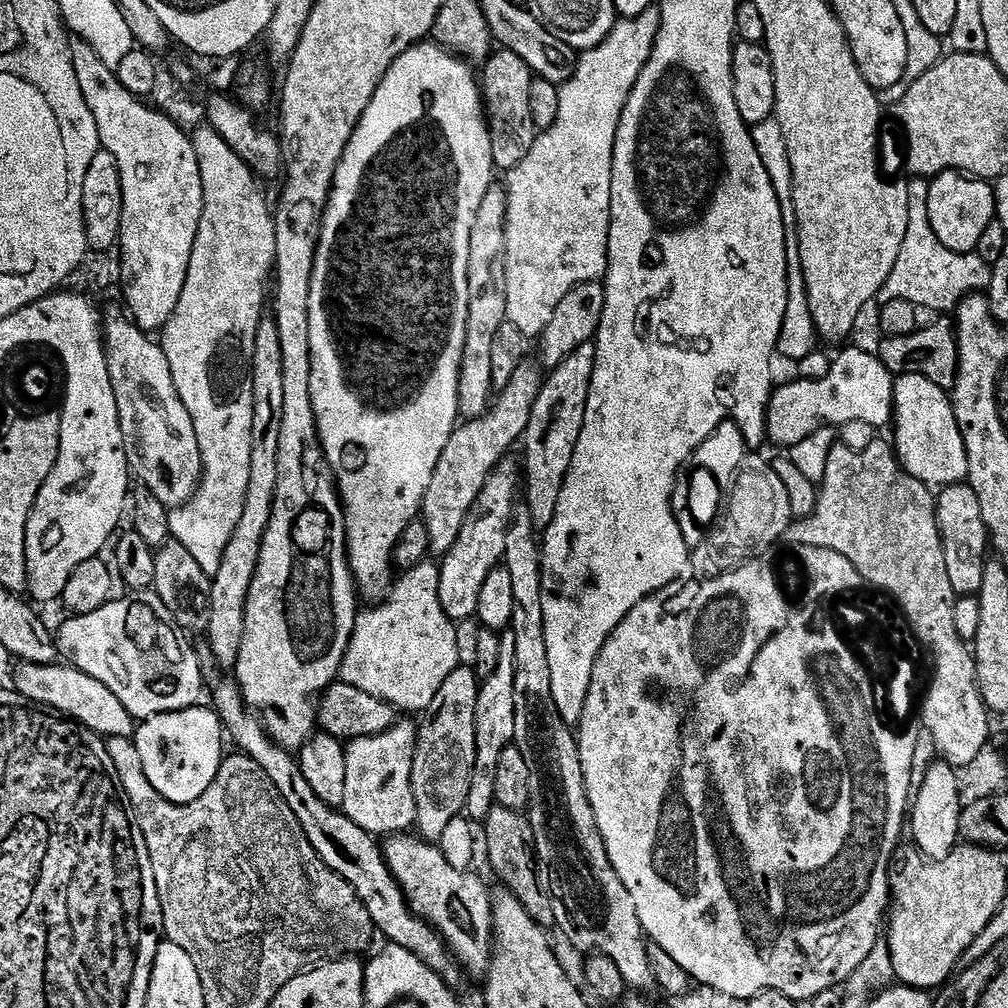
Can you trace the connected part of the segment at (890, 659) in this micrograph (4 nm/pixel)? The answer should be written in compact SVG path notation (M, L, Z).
M750 563L750 564L741 564L741 565L740 565L740 567L739 567L739 568L734 568L734 569L731 569L731 570L724 570L724 571L721 571L721 572L720 572L720 573L719 573L719 574L716 574L716 575L720 575L720 576L712 576L712 577L710 577L710 578L709 578L709 580L704 580L704 581L702 581L702 582L701 582L701 584L699 584L699 582L698 582L698 581L696 581L696 580L692 580L692 581L690 581L690 582L689 582L689 584L684 584L684 583L685 583L685 582L677 582L677 583L674 583L674 584L671 584L671 585L670 585L670 586L666 586L666 587L665 587L665 588L663 588L663 589L662 589L662 590L658 590L658 591L657 591L657 592L656 592L656 593L655 593L655 594L654 594L654 595L653 595L653 596L647 596L647 598L645 598L645 600L643 600L643 601L642 601L642 602L638 602L638 606L634 606L634 610L630 610L630 614L626 614L626 618L622 618L622 622L621 622L621 623L620 623L620 624L619 624L619 625L618 625L618 627L616 627L616 628L615 628L615 629L614 629L614 631L613 631L613 632L612 632L612 633L611 633L611 634L610 634L610 638L609 638L609 639L608 639L608 640L607 640L607 641L606 641L606 643L604 643L604 645L603 645L603 646L602 646L602 650L601 650L601 651L600 651L600 653L599 653L599 654L598 654L598 658L597 658L597 659L596 659L596 665L595 665L595 666L594 666L594 670L593 670L593 671L592 671L592 681L591 681L591 682L590 682L590 690L589 690L589 691L588 691L588 693L587 693L587 694L586 694L586 710L582 710L582 714L581 714L581 715L580 715L580 723L579 723L579 725L578 725L578 743L579 743L579 746L580 746L580 761L581 761L581 762L582 762L582 774L583 774L583 775L584 775L584 781L585 781L585 782L586 782L586 794L587 794L587 795L588 795L588 797L589 797L589 798L590 798L590 806L591 806L591 807L592 807L592 809L593 809L593 810L594 810L594 818L595 818L595 819L596 819L596 821L597 821L597 822L598 822L598 830L599 830L599 831L600 831L600 833L601 833L601 834L602 834L602 842L603 842L603 843L604 843L604 845L605 845L605 846L606 846L606 854L607 854L607 855L608 855L608 857L609 857L609 858L610 858L610 862L611 862L611 863L612 863L612 865L613 865L613 866L614 866L614 870L615 870L615 871L616 871L616 873L617 873L617 874L618 874L618 878L622 878L622 886L626 886L626 890L630 890L630 898L634 898L634 907L636 907L636 909L638 909L638 918L639 918L639 919L640 919L640 924L641 924L641 926L642 926L642 927L644 927L644 935L645 935L645 937L647 937L647 939L648 939L648 940L649 940L649 941L651 941L651 943L653 943L653 944L657 944L657 945L658 945L658 946L662 946L662 950L666 950L666 954L670 954L670 958L674 958L674 962L678 962L678 966L682 966L682 970L686 970L686 974L687 974L687 975L688 975L688 977L690 977L690 978L691 978L691 979L692 979L692 980L693 980L693 981L695 981L695 983L696 983L696 984L697 984L697 985L704 985L704 986L706 986L706 987L712 987L712 988L713 988L713 989L714 989L714 990L716 990L716 991L722 991L722 992L723 992L723 994L730 994L730 996L731 996L731 997L733 997L733 998L736 998L736 999L746 999L746 1000L748 1000L748 1001L750 1001L750 1000L752 1000L752 999L753 999L753 998L755 998L755 996L758 996L758 995L761 995L761 994L762 994L762 993L764 993L764 992L768 992L768 991L778 991L778 992L781 992L781 993L782 993L782 994L784 994L784 995L786 995L786 996L788 996L788 997L789 997L789 999L791 999L791 1000L793 1000L793 1001L795 1001L795 1002L802 1002L802 1000L805 1000L805 1002L811 1002L811 1001L813 1001L813 1000L815 1000L815 998L816 998L816 996L817 996L817 995L818 995L818 994L822 994L822 993L823 993L823 992L831 992L831 991L833 991L833 989L835 989L835 988L836 988L836 987L837 987L837 986L840 986L840 985L843 985L843 984L844 984L844 983L845 983L845 982L846 982L846 981L847 981L847 980L848 980L848 979L849 979L849 978L850 978L850 974L854 974L854 970L858 970L858 966L862 966L862 962L863 962L863 960L864 960L864 959L865 959L865 958L866 958L866 954L870 954L870 950L874 950L874 946L875 946L875 945L876 945L876 944L878 944L878 943L881 943L881 940L882 940L882 929L883 929L883 928L884 928L884 927L885 927L885 924L886 924L886 913L887 913L887 911L888 911L888 909L889 909L889 907L890 907L890 889L889 889L889 887L888 887L888 870L889 870L889 868L891 868L891 866L892 866L892 858L893 858L893 856L895 856L895 854L896 854L896 850L897 850L897 847L898 847L898 845L899 845L899 844L900 844L900 843L901 843L901 840L900 840L900 831L902 831L902 832L904 832L904 831L905 831L905 828L906 828L906 817L907 817L907 816L908 816L908 815L909 815L909 812L910 812L910 797L911 797L911 796L912 796L912 795L913 795L913 792L914 792L914 782L913 782L913 784L912 784L912 763L914 763L914 762L915 762L915 760L916 760L916 747L918 747L918 746L919 746L919 744L920 744L920 736L921 736L921 740L922 740L922 728L921 728L921 725L920 725L920 724L919 724L919 723L916 723L916 724L904 724L904 723L906 723L906 722L907 722L907 720L908 720L908 719L910 719L910 718L911 718L911 716L912 716L912 704L914 704L914 698L913 698L913 696L912 696L912 695L911 695L911 694L910 694L910 691L909 691L909 690L908 690L908 688L912 688L912 680L913 680L913 678L915 678L915 685L916 685L916 686L917 686L917 688L919 688L919 690L920 690L920 689L921 689L921 688L922 688L922 686L923 686L923 680L921 680L921 679L920 679L920 677L921 677L921 674L920 674L920 672L924 672L924 668L920 668L920 656L921 656L921 651L920 651L920 649L919 649L919 648L920 648L920 646L921 646L921 644L913 644L913 642L912 642L912 640L908 640L908 632L904 632L904 624L900 624L900 620L898 620L898 619L897 619L897 618L896 618L896 616L892 616L892 612L884 612L884 608L881 608L881 604L877 604L877 601L881 601L881 597L880 597L880 596L877 596L877 595L876 595L876 596L873 596L873 593L872 593L872 592L870 592L870 591L869 591L869 589L868 589L868 588L867 588L867 587L866 587L866 584L867 584L867 581L866 581L866 580L864 580L864 579L863 579L863 578L862 578L862 574L858 574L858 573L857 573L857 572L856 572L856 571L854 571L854 570L841 570L841 572L839 572L839 573L838 573L838 575L836 575L836 576L768 576L768 572L767 572L767 571L765 571L765 570L763 570L763 568L762 568L762 567L760 567L760 566L754 566L754 565L753 565L753 564L751 564L751 563Z

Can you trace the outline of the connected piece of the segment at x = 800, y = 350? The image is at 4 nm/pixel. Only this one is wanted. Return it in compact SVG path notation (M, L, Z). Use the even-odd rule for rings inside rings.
M770 119L751 129L752 141L758 150L758 158L762 158L762 166L766 166L766 174L770 176L770 182L774 186L774 194L778 198L778 206L782 208L784 230L789 233L786 238L786 250L788 251L788 297L786 298L786 316L782 318L782 330L778 334L776 343L777 353L792 362L799 362L810 353L817 351L818 337L816 327L812 322L812 316L808 312L808 295L806 294L806 282L804 271L799 264L800 243L795 233L796 211L794 210L794 198L792 197L792 171L790 170L790 154L786 150L786 138L782 134L782 126L777 120Z

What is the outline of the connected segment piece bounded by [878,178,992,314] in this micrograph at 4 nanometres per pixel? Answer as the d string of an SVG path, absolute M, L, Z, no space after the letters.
M912 178L907 181L908 205L910 206L910 222L906 222L906 238L902 238L902 250L898 250L898 262L894 262L894 270L890 270L890 278L882 286L878 297L880 304L901 300L910 302L917 310L924 308L932 314L952 314L960 307L966 296L983 293L992 284L992 269L985 265L984 261L975 254L955 252L946 246L934 234L934 226L930 222L930 210L928 209L929 181L924 178Z

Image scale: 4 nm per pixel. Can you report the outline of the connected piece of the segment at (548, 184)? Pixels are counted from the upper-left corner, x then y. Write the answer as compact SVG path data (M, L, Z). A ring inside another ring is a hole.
M650 7L637 16L617 19L611 34L598 47L585 49L577 59L572 77L559 87L558 122L537 135L534 146L521 162L532 168L532 176L520 176L520 180L532 180L532 208L528 212L536 216L536 224L564 220L564 240L556 240L556 232L552 232L552 244L536 240L540 248L552 248L548 252L552 260L548 256L544 260L512 256L512 264L506 264L507 323L518 326L524 336L540 337L550 318L554 318L558 302L570 290L579 284L603 281L608 274L614 138L630 90L654 50L659 29L660 13ZM568 220L572 220L572 228L588 228L588 232L584 236L568 232ZM528 264L536 264L536 268L528 268Z

